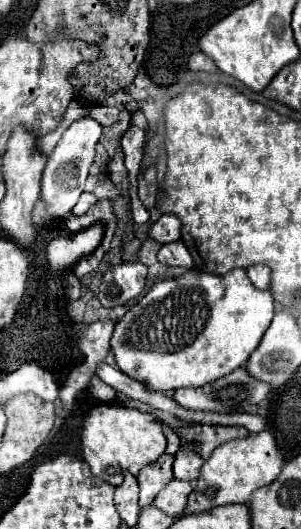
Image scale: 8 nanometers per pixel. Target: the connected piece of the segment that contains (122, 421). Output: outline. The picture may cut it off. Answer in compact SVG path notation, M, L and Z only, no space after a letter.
M97 405L95 409L91 409L83 423L83 461L89 463L89 469L95 477L115 487L121 485L125 471L137 475L145 465L157 461L165 453L165 445L167 441L161 421L151 413L143 413L137 409L119 405Z

